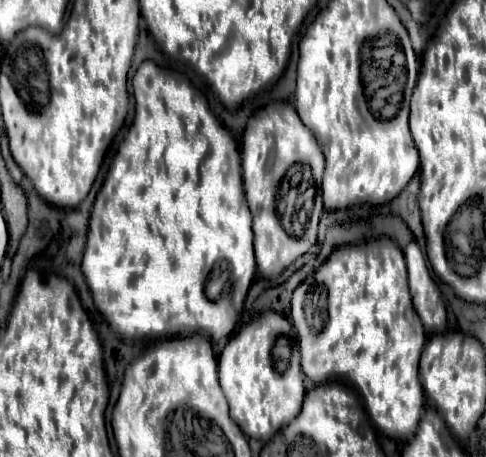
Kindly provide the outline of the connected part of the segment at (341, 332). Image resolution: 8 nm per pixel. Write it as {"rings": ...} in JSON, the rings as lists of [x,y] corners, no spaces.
{"rings":[[[380,236],[354,246],[336,248],[328,260],[294,290],[290,318],[298,332],[302,370],[314,384],[334,376],[346,376],[362,392],[364,406],[382,432],[400,440],[410,440],[410,436],[414,436],[424,408],[418,360],[426,342],[426,332],[410,300],[404,252],[392,238]]]}

